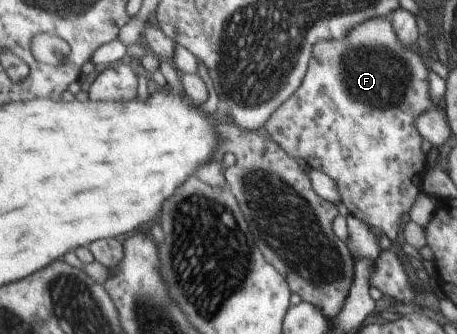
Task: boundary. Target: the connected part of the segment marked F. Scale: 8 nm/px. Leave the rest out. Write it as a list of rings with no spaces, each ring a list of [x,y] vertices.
[[[392,16],[370,19],[353,30],[345,39],[322,40],[322,44],[314,48],[310,72],[301,87],[270,116],[264,130],[291,157],[304,158],[312,169],[324,171],[333,178],[350,214],[381,229],[391,240],[392,246],[383,250],[376,262],[371,284],[399,302],[410,302],[420,294],[416,293],[406,266],[398,256],[404,248],[398,247],[396,236],[402,240],[402,232],[410,222],[410,212],[414,212],[414,204],[426,184],[426,152],[422,150],[423,136],[417,120],[420,115],[441,108],[441,105],[432,102],[428,88],[429,70],[423,54],[399,39]]]

